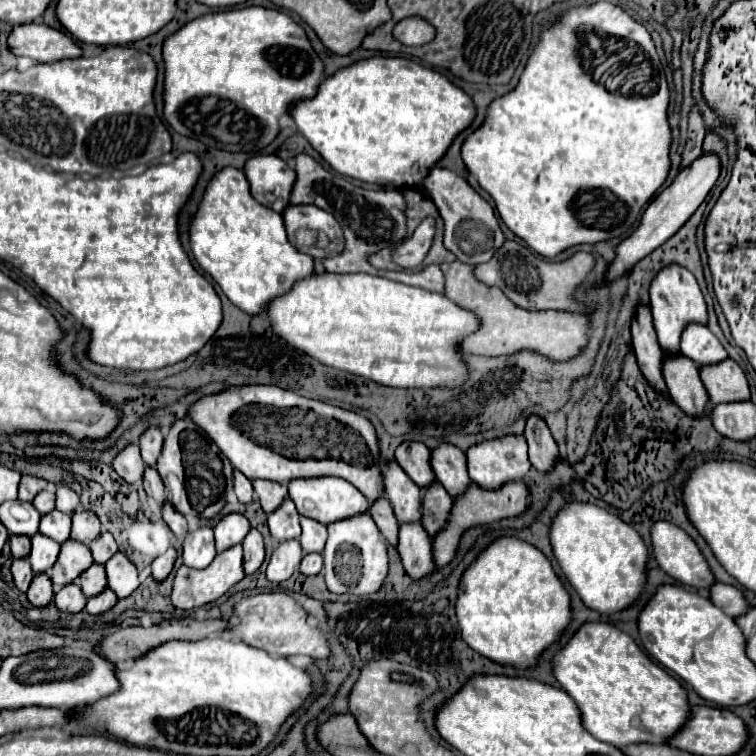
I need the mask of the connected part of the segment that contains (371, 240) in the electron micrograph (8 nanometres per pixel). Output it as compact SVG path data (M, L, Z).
M297 155L297 183L293 187L291 203L293 205L317 205L323 211L329 211L335 215L335 219L341 223L341 229L345 231L345 251L337 257L323 259L323 265L331 273L369 273L369 275L381 275L391 281L399 281L405 285L421 287L427 291L443 293L445 289L445 277L439 267L425 267L421 273L395 273L395 271L379 271L369 263L369 257L385 247L393 247L399 241L407 237L407 215L405 215L405 201L401 191L375 191L365 189L351 179L325 169L317 159L311 155Z

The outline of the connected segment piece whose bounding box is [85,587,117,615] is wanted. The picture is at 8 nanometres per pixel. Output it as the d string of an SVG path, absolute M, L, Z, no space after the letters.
M107 587L101 595L97 595L97 597L91 597L91 599L89 599L85 609L87 609L87 613L91 613L91 615L101 615L101 613L109 611L115 603L117 603L117 595Z

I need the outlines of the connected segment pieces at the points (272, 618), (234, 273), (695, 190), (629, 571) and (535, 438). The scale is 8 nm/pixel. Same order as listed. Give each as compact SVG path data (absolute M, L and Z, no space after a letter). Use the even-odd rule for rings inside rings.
M265 593L241 599L235 605L235 617L229 621L231 633L237 633L247 645L263 649L271 655L309 655L313 659L329 659L331 647L325 633L319 627L307 623L305 609L287 593ZM239 619L239 625L237 625Z
M233 167L219 171L211 179L191 223L189 239L197 263L219 283L229 301L251 317L263 315L275 297L283 297L297 281L315 273L313 257L289 243L283 217L257 203L251 197L245 173Z
M701 153L689 167L683 167L679 171L679 175L675 177L675 181L661 191L653 203L649 203L649 207L645 209L643 221L639 225L639 229L627 237L619 247L617 247L617 257L609 267L607 279L615 279L619 275L623 275L625 271L629 271L637 261L641 261L645 255L649 255L653 249L657 249L659 245L663 245L671 235L675 235L681 225L695 213L695 209L703 203L703 199L707 197L707 193L711 191L711 187L715 185L715 181L719 179L721 173L721 159L717 153Z
M567 503L553 519L551 545L563 573L589 609L619 613L643 595L649 561L647 545L631 525L605 509L591 503Z
M529 417L525 427L525 439L529 445L531 465L541 473L553 471L555 463L559 461L559 449L545 421L539 417Z

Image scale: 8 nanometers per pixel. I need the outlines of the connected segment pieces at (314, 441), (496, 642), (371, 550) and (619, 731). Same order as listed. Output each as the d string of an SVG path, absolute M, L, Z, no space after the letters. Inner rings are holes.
M247 385L231 387L219 395L199 399L191 407L191 417L201 429L205 429L205 433L215 441L215 445L233 463L233 467L251 481L267 479L289 483L293 477L341 477L355 485L369 499L369 503L385 495L381 449L375 427L369 419L353 411L313 401L275 385Z
M501 537L465 571L455 611L461 635L473 651L525 671L537 667L541 653L557 643L571 623L571 597L537 547L515 537Z
M357 515L329 525L329 539L323 551L323 577L327 589L333 593L371 595L377 593L387 577L387 543L371 515Z
M587 623L583 625L553 659L553 671L561 687L577 701L585 729L599 741L605 741L613 747L627 747L639 743L651 745L669 745L669 741L687 725L691 719L689 691L653 661L627 633L619 631L609 623Z

